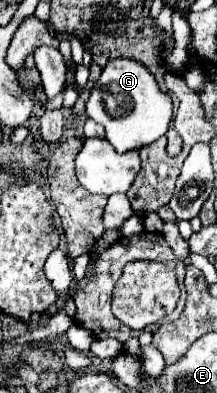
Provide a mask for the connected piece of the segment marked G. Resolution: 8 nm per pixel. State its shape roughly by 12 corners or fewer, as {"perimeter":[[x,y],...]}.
{"perimeter":[[110,59],[86,113],[118,153],[166,135],[172,99],[136,59]]}

